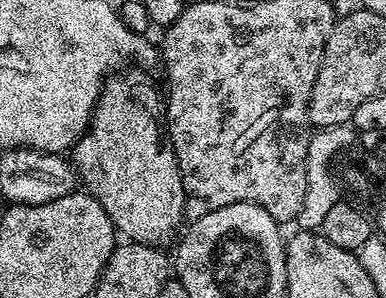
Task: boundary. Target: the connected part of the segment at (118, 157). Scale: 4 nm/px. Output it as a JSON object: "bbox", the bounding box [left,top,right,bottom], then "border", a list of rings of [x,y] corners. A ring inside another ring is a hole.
{"bbox":[69,71,187,246],"border":[[[135,71],[139,72],[115,74],[106,81],[91,124],[70,149],[69,159],[78,183],[101,202],[120,237],[137,244],[167,246],[184,223],[187,195],[164,120],[164,93],[159,93],[158,86],[143,73],[146,71]]]}

